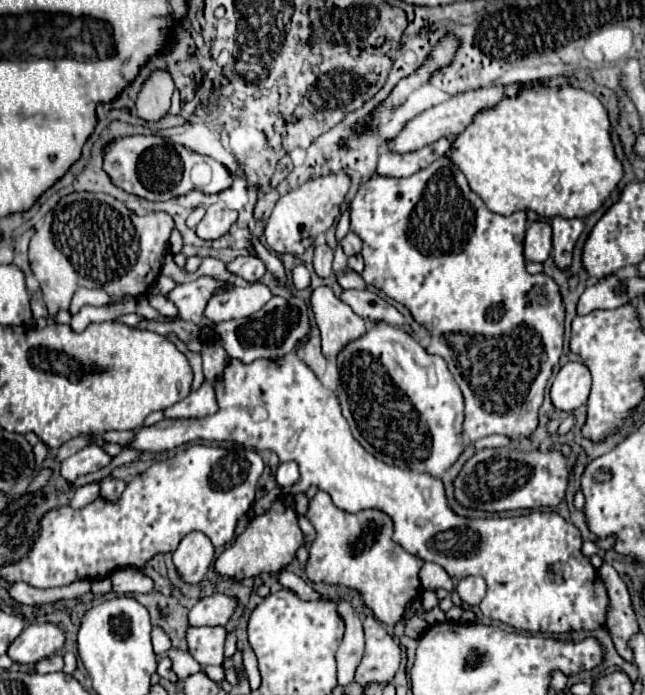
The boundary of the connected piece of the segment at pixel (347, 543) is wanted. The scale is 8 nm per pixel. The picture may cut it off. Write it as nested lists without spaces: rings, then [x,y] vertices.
[[[319,491],[311,499],[307,519],[317,531],[315,541],[309,547],[307,577],[313,583],[357,589],[365,605],[371,607],[381,623],[395,625],[403,617],[405,605],[421,595],[419,571],[425,561],[393,543],[393,521],[381,511],[359,511],[357,515],[341,511],[325,491]]]

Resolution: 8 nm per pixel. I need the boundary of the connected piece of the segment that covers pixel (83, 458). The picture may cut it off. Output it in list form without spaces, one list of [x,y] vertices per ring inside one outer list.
[[[87,445],[81,451],[77,451],[75,455],[71,455],[69,459],[65,459],[61,463],[61,475],[73,483],[79,475],[85,473],[93,473],[101,467],[105,467],[111,461],[111,457],[97,445]]]

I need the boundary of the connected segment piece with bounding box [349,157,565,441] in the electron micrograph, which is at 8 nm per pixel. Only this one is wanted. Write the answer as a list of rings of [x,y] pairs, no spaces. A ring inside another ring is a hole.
[[[441,157],[427,169],[407,179],[373,177],[363,183],[351,201],[351,233],[363,239],[361,255],[353,255],[349,265],[363,273],[367,285],[375,285],[387,297],[407,307],[417,323],[431,331],[429,353],[441,355],[465,399],[463,431],[469,441],[501,433],[523,439],[537,427],[537,413],[543,403],[545,387],[553,365],[563,351],[565,305],[557,283],[545,273],[529,275],[523,259],[523,237],[527,213],[517,211],[509,217],[491,213],[477,193],[467,185],[465,175],[449,159]]]

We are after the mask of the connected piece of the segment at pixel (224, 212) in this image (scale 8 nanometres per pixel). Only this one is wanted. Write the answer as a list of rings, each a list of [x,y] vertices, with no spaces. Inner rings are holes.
[[[215,203],[211,207],[207,207],[205,217],[201,219],[201,223],[197,225],[197,235],[205,241],[213,241],[223,237],[231,225],[237,221],[237,213],[229,211],[223,203]]]

